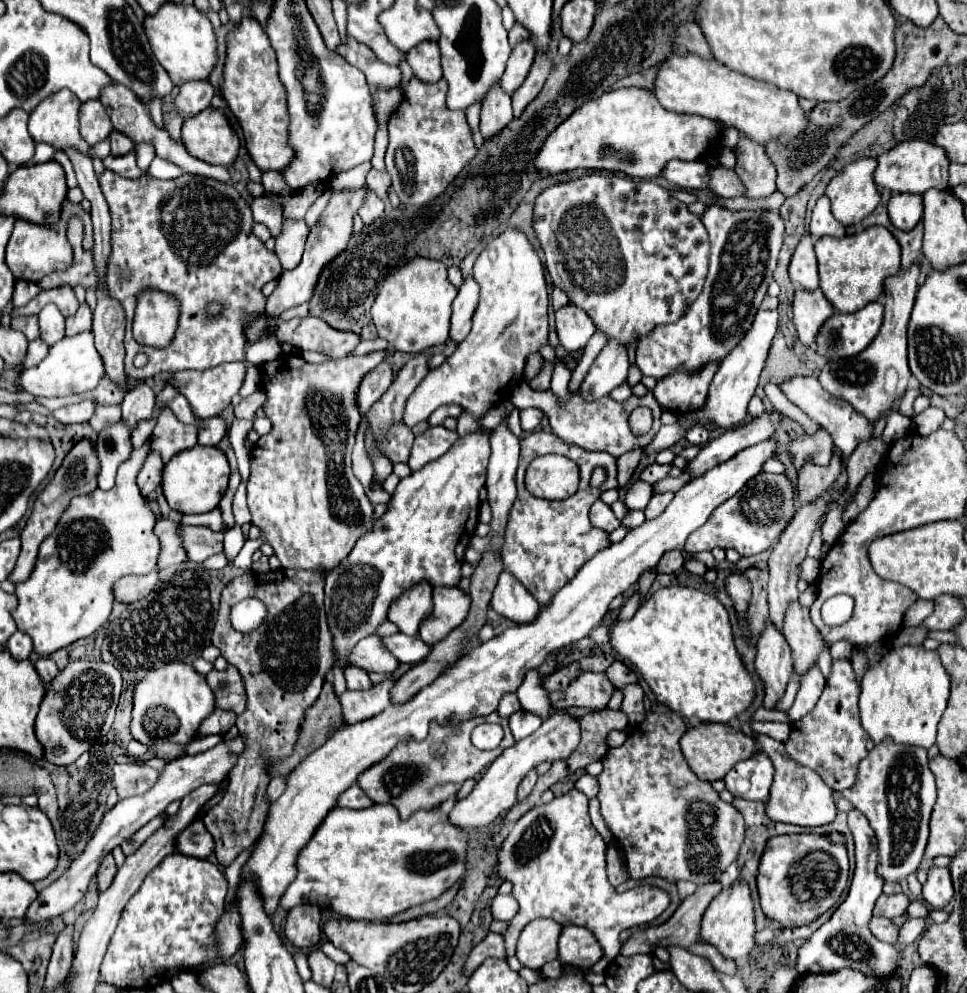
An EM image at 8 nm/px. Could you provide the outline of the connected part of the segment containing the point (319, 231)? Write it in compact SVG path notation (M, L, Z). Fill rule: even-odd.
M360 188L360 190L356 190L356 192L338 192L338 194L334 194L334 196L330 198L328 206L326 206L324 212L320 214L318 222L312 226L312 232L310 232L310 236L308 236L302 262L300 262L298 268L294 268L294 270L282 270L274 292L266 298L266 310L264 310L266 316L278 318L284 310L294 308L294 306L300 306L300 304L304 304L304 302L310 300L310 296L312 296L312 292L314 292L314 286L316 286L316 282L318 282L318 276L320 276L322 268L324 268L334 256L338 256L342 250L346 250L348 238L350 238L350 234L352 234L352 218L354 218L354 214L358 214L358 208L360 208L362 202L364 202L364 194L366 194L366 190Z

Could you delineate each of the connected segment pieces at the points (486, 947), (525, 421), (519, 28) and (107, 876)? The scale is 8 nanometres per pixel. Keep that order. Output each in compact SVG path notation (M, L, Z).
M488 934L478 946L474 946L474 950L470 952L470 956L464 962L464 976L470 976L486 958L506 958L506 950L504 950L504 940L500 934Z
M526 408L526 410L522 410L522 414L520 414L522 430L524 430L524 432L532 432L532 430L540 424L542 418L544 418L544 414L542 414L542 410L538 410L538 408Z
M519 23L514 24L514 26L508 32L508 39L512 48L515 47L518 42L528 38L529 32Z
M108 854L108 856L104 858L104 862L102 862L102 866L100 866L98 874L96 874L98 892L104 892L104 890L108 890L108 888L110 888L112 880L114 880L114 876L116 876L116 870L118 870L118 868L116 868L116 862L114 862L112 854Z

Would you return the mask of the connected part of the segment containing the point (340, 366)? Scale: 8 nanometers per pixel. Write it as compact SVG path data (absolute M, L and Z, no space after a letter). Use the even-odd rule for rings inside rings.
M376 350L366 356L310 364L300 354L290 352L280 354L274 362L262 362L258 366L260 386L266 394L262 408L272 422L272 430L260 436L260 440L250 450L248 508L252 514L252 524L262 528L262 536L258 540L246 540L244 548L234 560L236 568L250 571L254 552L262 542L270 542L282 568L324 568L324 572L330 572L350 554L356 540L372 528L372 504L364 486L354 476L350 462L354 438L362 418L358 414L358 406L354 406L354 390L358 390L362 378L386 356L388 350Z

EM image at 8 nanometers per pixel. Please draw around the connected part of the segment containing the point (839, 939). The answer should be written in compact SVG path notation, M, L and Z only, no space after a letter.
M854 808L848 812L848 826L852 830L854 844L856 844L856 870L850 884L850 892L846 900L838 906L838 910L832 914L832 918L800 946L796 968L800 974L822 974L822 972L834 972L838 968L850 966L854 970L864 970L866 974L890 976L898 966L900 950L894 944L876 940L868 928L874 902L882 894L882 886L884 886L882 878L878 878L878 872L876 872L878 846L876 846L874 830L870 828L870 822L866 822L866 818Z

